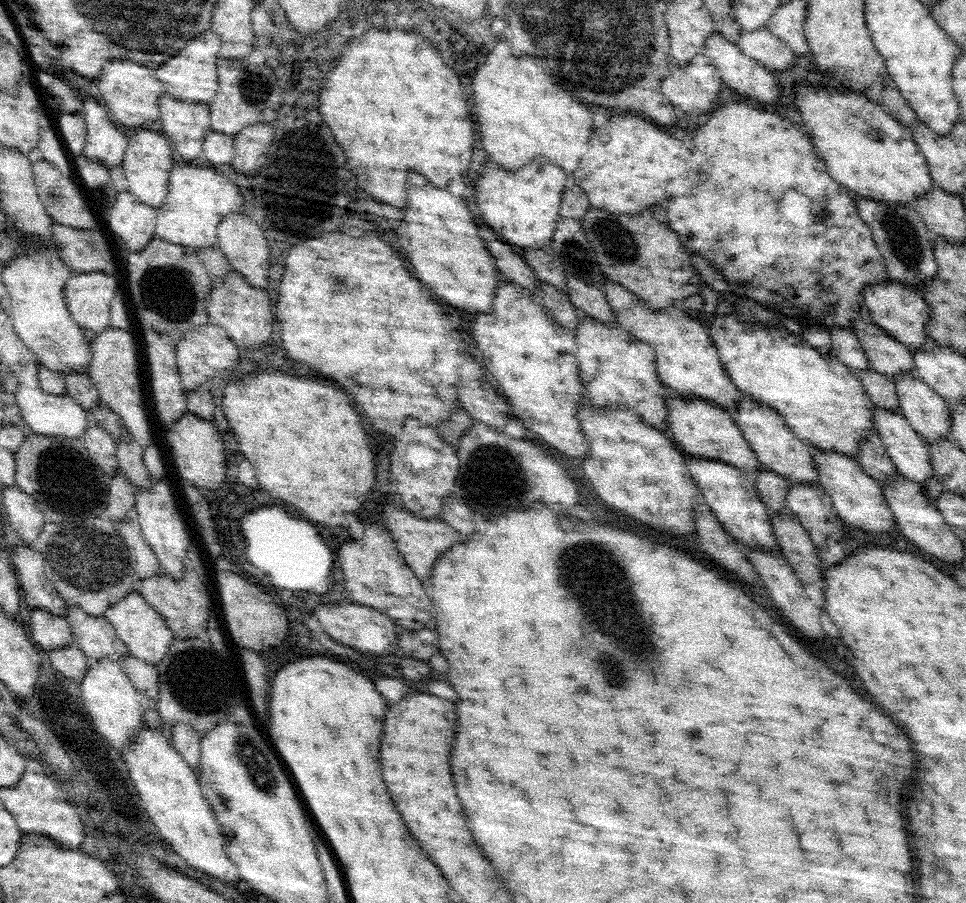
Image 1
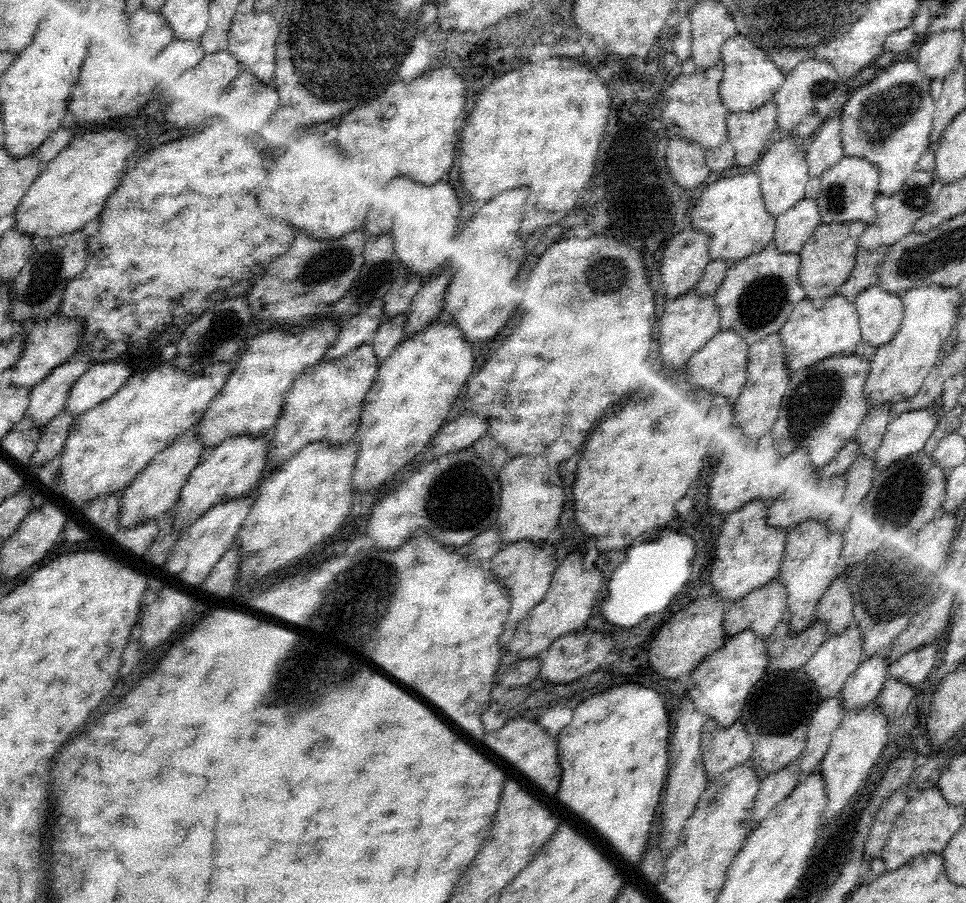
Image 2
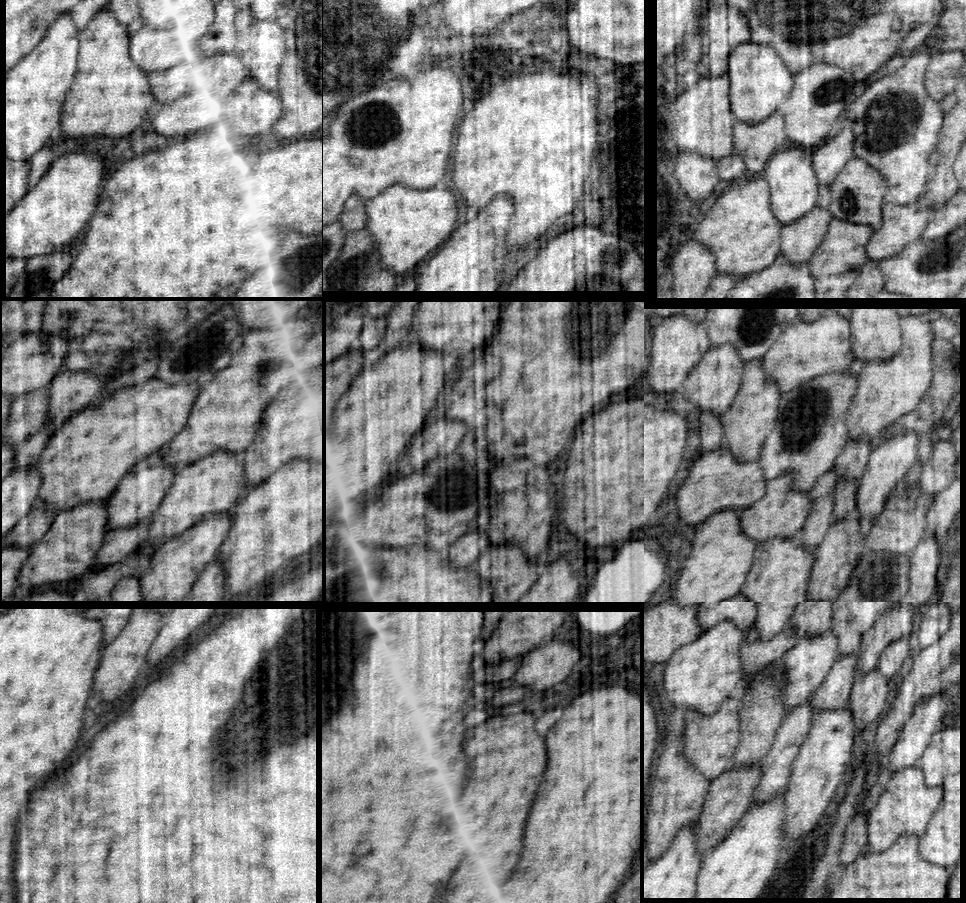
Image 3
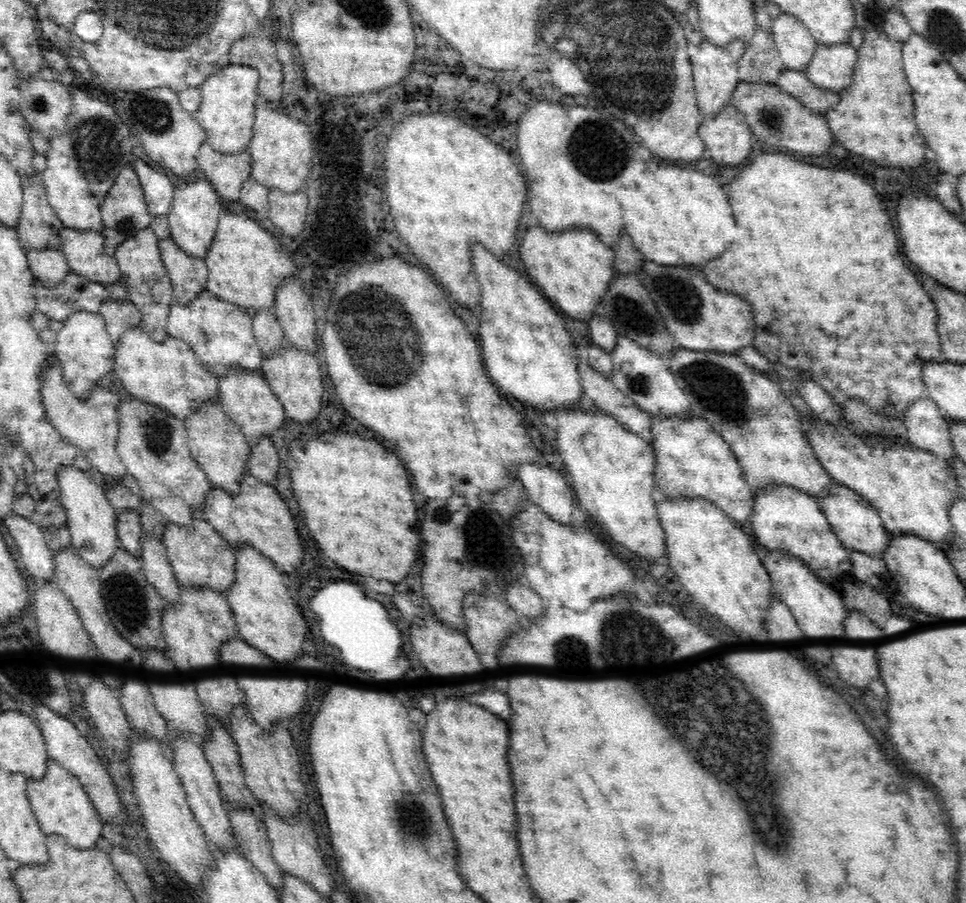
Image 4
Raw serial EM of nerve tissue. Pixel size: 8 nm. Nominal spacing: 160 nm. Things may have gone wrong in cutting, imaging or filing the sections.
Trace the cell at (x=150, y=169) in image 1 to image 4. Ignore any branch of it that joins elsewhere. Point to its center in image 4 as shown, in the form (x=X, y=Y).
(x=194, y=211)

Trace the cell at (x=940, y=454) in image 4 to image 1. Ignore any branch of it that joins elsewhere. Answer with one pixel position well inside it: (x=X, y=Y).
(x=844, y=345)

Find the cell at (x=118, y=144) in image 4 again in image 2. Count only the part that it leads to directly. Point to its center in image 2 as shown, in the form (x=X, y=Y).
(x=890, y=122)

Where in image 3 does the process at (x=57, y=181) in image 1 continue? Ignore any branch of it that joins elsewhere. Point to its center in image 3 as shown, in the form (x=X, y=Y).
(x=901, y=225)

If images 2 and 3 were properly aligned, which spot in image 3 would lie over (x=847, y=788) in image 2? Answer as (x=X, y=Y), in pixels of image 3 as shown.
(x=836, y=763)

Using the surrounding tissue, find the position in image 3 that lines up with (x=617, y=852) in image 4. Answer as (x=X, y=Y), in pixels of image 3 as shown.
(x=345, y=881)

